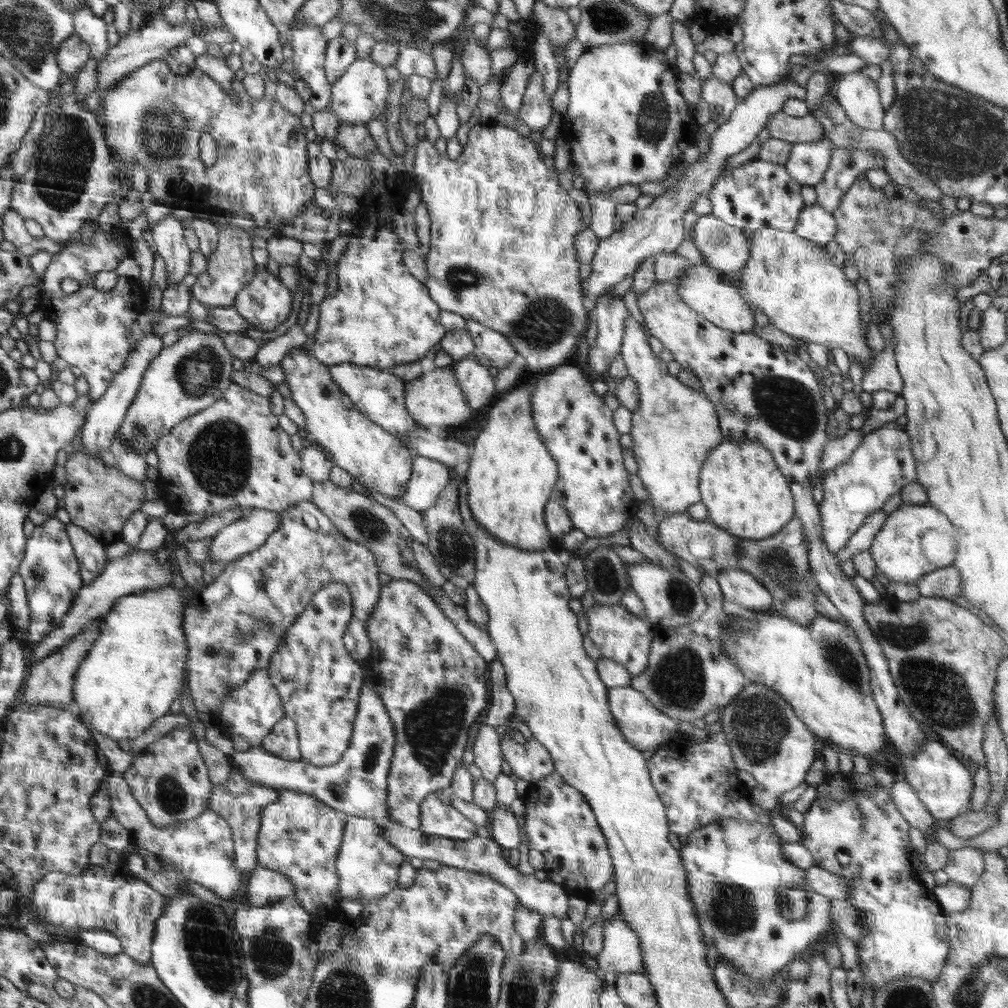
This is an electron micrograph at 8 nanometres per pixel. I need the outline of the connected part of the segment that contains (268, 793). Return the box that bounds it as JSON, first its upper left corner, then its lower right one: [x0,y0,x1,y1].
[208,770,280,876]

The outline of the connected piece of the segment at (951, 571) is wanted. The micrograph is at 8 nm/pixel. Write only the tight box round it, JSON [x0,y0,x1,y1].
[916,566,963,599]

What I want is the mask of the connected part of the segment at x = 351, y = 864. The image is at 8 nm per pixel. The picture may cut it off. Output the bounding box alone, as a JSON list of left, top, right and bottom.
[335,818,404,901]

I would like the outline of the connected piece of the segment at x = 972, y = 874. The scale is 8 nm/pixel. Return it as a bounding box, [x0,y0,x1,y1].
[942,848,986,891]

